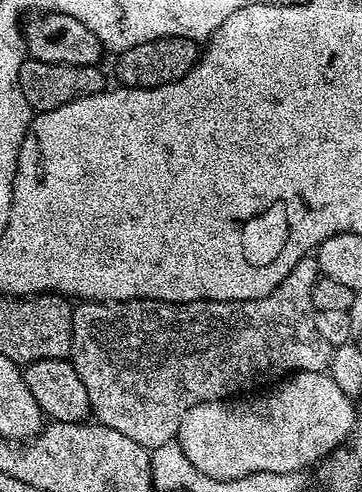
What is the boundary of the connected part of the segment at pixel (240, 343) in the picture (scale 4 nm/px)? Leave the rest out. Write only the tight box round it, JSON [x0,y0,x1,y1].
[69,257,334,449]

